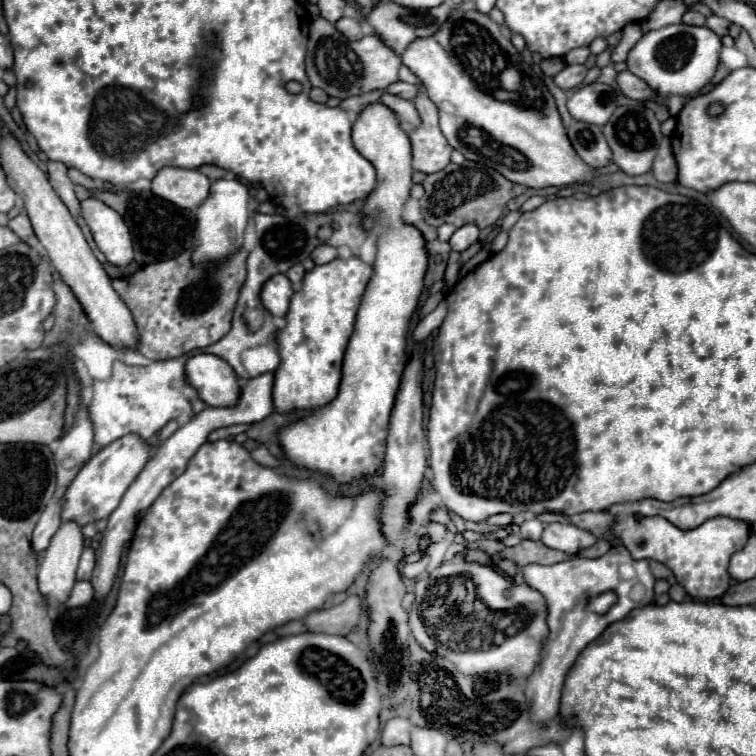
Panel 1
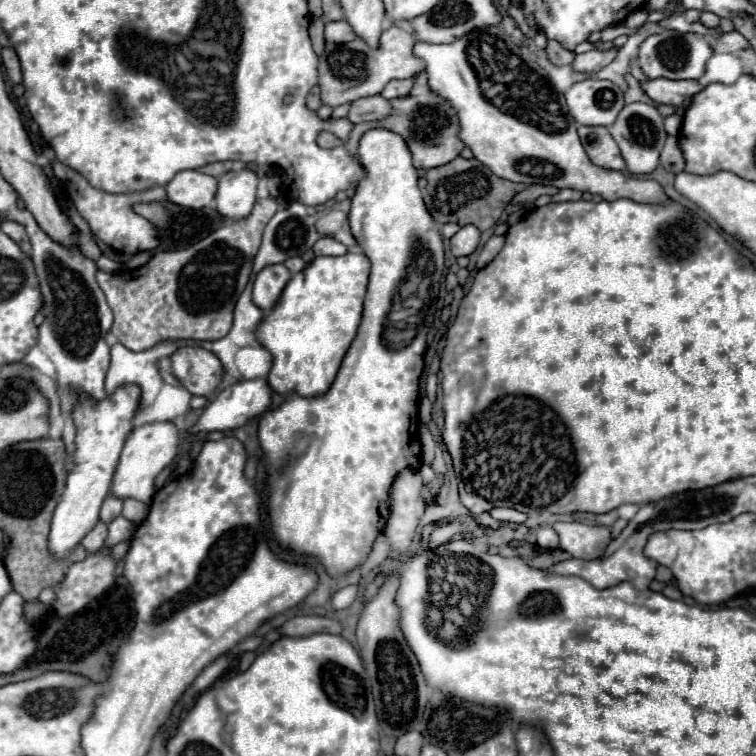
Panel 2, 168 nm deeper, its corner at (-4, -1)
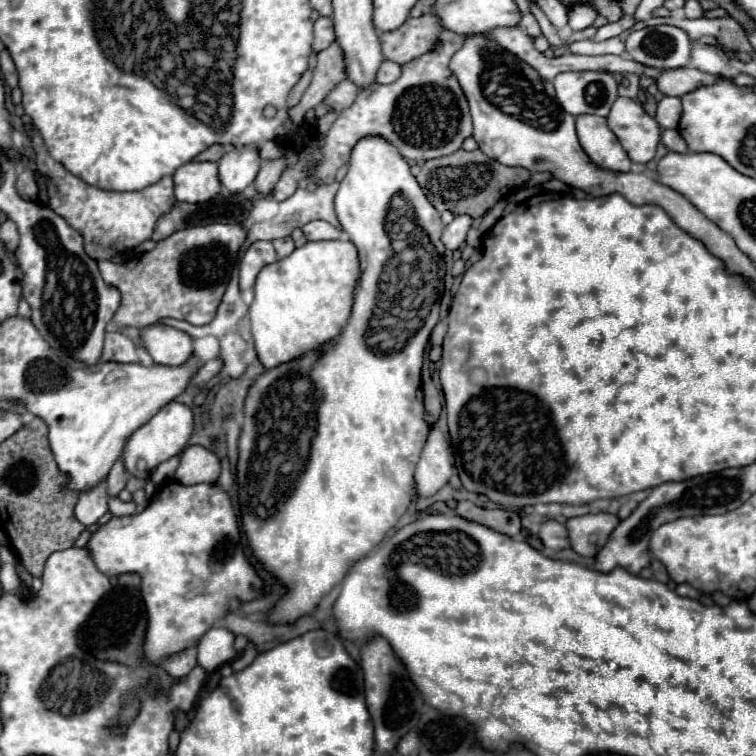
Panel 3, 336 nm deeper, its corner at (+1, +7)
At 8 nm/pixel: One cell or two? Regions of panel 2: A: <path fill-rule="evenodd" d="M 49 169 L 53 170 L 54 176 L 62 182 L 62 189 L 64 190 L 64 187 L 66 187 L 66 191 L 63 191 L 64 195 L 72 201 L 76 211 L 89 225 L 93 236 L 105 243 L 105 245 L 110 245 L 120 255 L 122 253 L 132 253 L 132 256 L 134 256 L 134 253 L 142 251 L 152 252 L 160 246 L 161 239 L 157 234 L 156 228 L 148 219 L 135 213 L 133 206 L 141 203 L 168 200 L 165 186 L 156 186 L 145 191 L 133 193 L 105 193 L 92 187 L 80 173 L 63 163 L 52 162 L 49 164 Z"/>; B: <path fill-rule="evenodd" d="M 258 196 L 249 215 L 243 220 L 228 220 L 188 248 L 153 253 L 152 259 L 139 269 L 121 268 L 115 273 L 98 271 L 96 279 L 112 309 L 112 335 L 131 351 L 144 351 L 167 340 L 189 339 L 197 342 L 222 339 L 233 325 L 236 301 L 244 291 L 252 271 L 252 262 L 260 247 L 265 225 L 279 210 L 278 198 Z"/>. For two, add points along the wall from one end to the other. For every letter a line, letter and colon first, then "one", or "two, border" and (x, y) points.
A: one
B: one

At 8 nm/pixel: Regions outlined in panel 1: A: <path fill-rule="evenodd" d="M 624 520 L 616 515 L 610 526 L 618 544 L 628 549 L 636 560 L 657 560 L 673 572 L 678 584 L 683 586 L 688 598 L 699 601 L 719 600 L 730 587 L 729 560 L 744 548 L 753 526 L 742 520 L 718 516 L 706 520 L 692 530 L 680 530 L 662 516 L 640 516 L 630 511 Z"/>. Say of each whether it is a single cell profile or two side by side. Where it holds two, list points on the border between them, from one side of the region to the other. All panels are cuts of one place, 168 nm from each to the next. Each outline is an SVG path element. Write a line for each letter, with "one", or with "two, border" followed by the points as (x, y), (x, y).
A: one

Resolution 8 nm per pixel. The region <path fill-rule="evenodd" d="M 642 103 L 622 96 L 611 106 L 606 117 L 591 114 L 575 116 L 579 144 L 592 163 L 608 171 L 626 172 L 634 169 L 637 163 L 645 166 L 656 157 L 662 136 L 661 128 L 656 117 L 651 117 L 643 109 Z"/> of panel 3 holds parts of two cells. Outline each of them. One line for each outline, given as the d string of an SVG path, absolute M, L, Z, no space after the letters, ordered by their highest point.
M619 97L606 116L609 129L619 139L633 166L637 163L645 166L656 157L662 136L656 117L648 115L642 103L629 97Z
M584 114L575 116L579 144L592 163L608 171L626 172L634 169L627 152L611 132L606 117Z

